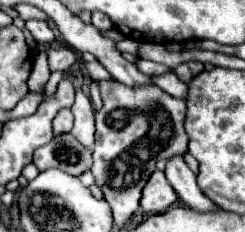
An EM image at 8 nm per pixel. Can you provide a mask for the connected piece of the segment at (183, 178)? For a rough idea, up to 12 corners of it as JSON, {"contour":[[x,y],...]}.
{"contour":[[181,158],[165,174],[177,196],[193,210],[221,210],[197,186],[197,176]]}

